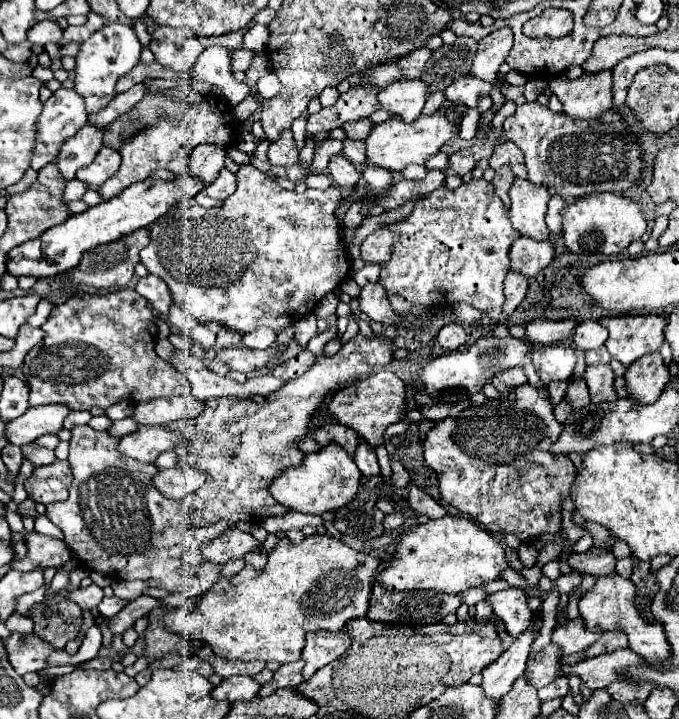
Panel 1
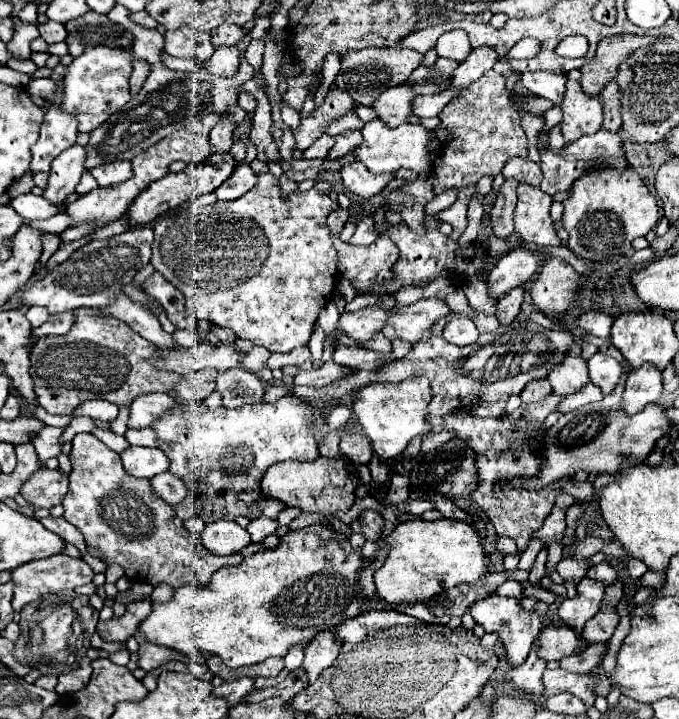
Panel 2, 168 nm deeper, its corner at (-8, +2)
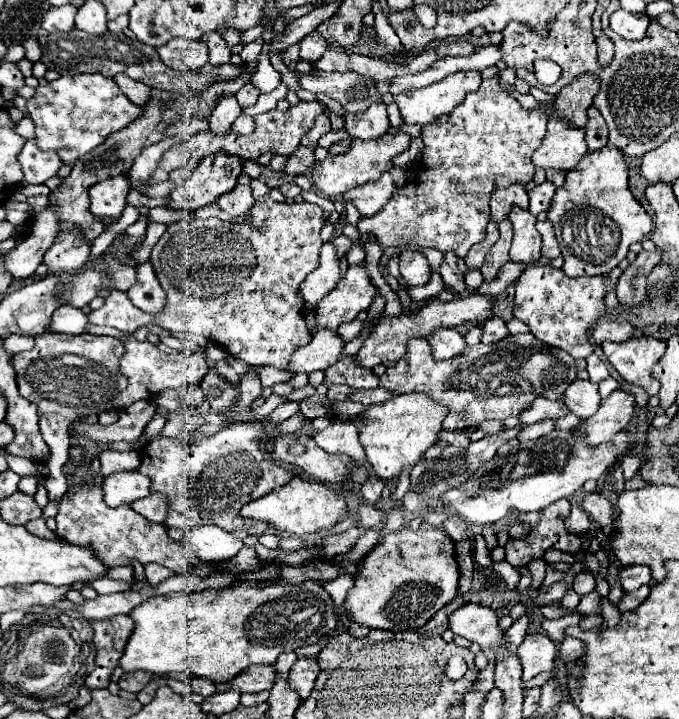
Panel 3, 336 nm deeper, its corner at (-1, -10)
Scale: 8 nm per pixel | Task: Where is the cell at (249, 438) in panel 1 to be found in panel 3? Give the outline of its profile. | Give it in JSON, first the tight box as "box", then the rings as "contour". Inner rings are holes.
{"box":[138,422,294,534],"contour":[[[236,422],[212,436],[196,432],[192,442],[166,436],[148,442],[140,452],[142,464],[138,470],[152,480],[152,492],[164,492],[170,498],[164,524],[184,532],[206,524],[216,524],[228,532],[246,530],[248,534],[264,534],[266,530],[272,530],[274,526],[270,524],[240,516],[240,508],[246,502],[288,484],[294,476],[290,468],[284,468],[270,458],[262,446],[262,434],[262,422]]]}

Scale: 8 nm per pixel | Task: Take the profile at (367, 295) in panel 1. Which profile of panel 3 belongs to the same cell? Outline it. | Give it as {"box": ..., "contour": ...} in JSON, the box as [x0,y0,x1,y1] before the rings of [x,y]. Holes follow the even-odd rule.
{"box":[288,330,346,374],"contour":[[[318,330],[308,346],[296,350],[296,356],[292,356],[292,364],[288,370],[308,374],[314,370],[326,370],[328,366],[338,362],[344,346],[346,342],[338,336],[338,332]]]}

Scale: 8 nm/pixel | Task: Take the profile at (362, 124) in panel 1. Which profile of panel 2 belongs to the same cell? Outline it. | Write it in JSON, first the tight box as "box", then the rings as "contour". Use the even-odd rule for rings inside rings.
{"box":[325,112,363,136],"contour":[[[347,112],[347,114],[339,116],[339,120],[333,120],[333,124],[327,124],[325,134],[337,136],[337,134],[343,134],[347,130],[361,130],[361,128],[363,128],[363,122],[357,118],[357,114],[355,112]]]}

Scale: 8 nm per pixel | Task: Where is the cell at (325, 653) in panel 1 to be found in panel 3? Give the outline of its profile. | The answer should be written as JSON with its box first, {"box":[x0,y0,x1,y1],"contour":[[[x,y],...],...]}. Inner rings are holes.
{"box":[288,656,320,700],"contour":[[[300,656],[294,666],[290,668],[290,676],[288,676],[288,684],[298,692],[298,696],[302,700],[306,700],[310,696],[310,690],[314,686],[314,680],[320,672],[318,666],[318,658],[316,656]]]}

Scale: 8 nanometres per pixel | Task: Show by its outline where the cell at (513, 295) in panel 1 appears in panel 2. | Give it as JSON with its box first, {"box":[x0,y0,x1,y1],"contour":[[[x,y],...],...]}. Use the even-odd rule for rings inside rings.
{"box":[495,286,523,324],"contour":[[[517,286],[513,290],[509,290],[497,304],[495,308],[495,316],[499,320],[499,324],[511,324],[515,320],[515,316],[519,314],[519,308],[521,308],[521,302],[523,302],[523,288]]]}

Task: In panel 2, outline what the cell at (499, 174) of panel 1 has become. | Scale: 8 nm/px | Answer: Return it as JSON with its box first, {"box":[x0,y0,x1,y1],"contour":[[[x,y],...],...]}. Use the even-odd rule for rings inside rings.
{"box":[491,180,517,238],"contour":[[[505,180],[505,184],[493,204],[493,210],[491,210],[495,238],[511,236],[515,204],[517,204],[517,180]]]}

